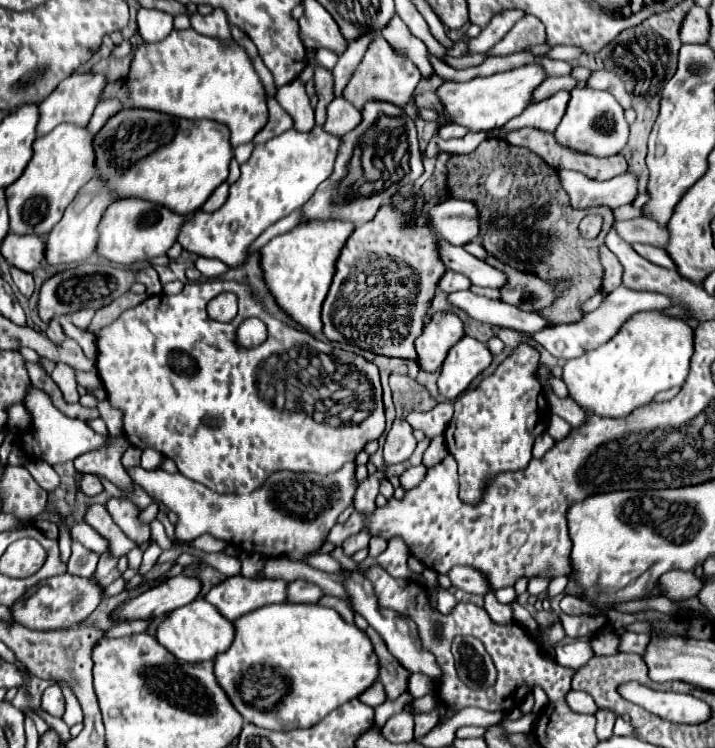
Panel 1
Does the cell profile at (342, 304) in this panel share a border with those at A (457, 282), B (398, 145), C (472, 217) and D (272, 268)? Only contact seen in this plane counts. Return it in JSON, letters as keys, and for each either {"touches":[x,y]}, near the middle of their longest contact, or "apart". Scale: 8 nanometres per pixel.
{"A":{"touches":[439,279]},"B":{"touches":[372,217]},"C":{"touches":[433,225]},"D":{"touches":[332,278]}}

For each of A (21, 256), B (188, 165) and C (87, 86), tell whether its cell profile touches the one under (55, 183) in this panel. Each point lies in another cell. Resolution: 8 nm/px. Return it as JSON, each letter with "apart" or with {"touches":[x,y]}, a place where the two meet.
{"A":{"touches":[28,233]},"B":{"touches":[95,155]},"C":{"touches":[59,124]}}

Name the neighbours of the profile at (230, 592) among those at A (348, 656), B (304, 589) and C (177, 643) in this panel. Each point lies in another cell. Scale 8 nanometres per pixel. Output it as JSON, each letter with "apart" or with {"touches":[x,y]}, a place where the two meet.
{"A":{"touches":[259,608]},"B":{"touches":[287,592]},"C":{"touches":[218,610]}}

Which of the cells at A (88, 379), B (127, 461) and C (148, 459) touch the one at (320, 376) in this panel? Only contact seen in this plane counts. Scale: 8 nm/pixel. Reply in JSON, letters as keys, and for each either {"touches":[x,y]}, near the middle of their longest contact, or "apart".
{"A":{"touches":[98,377]},"B":{"touches":[136,446]},"C":{"touches":[155,450]}}

